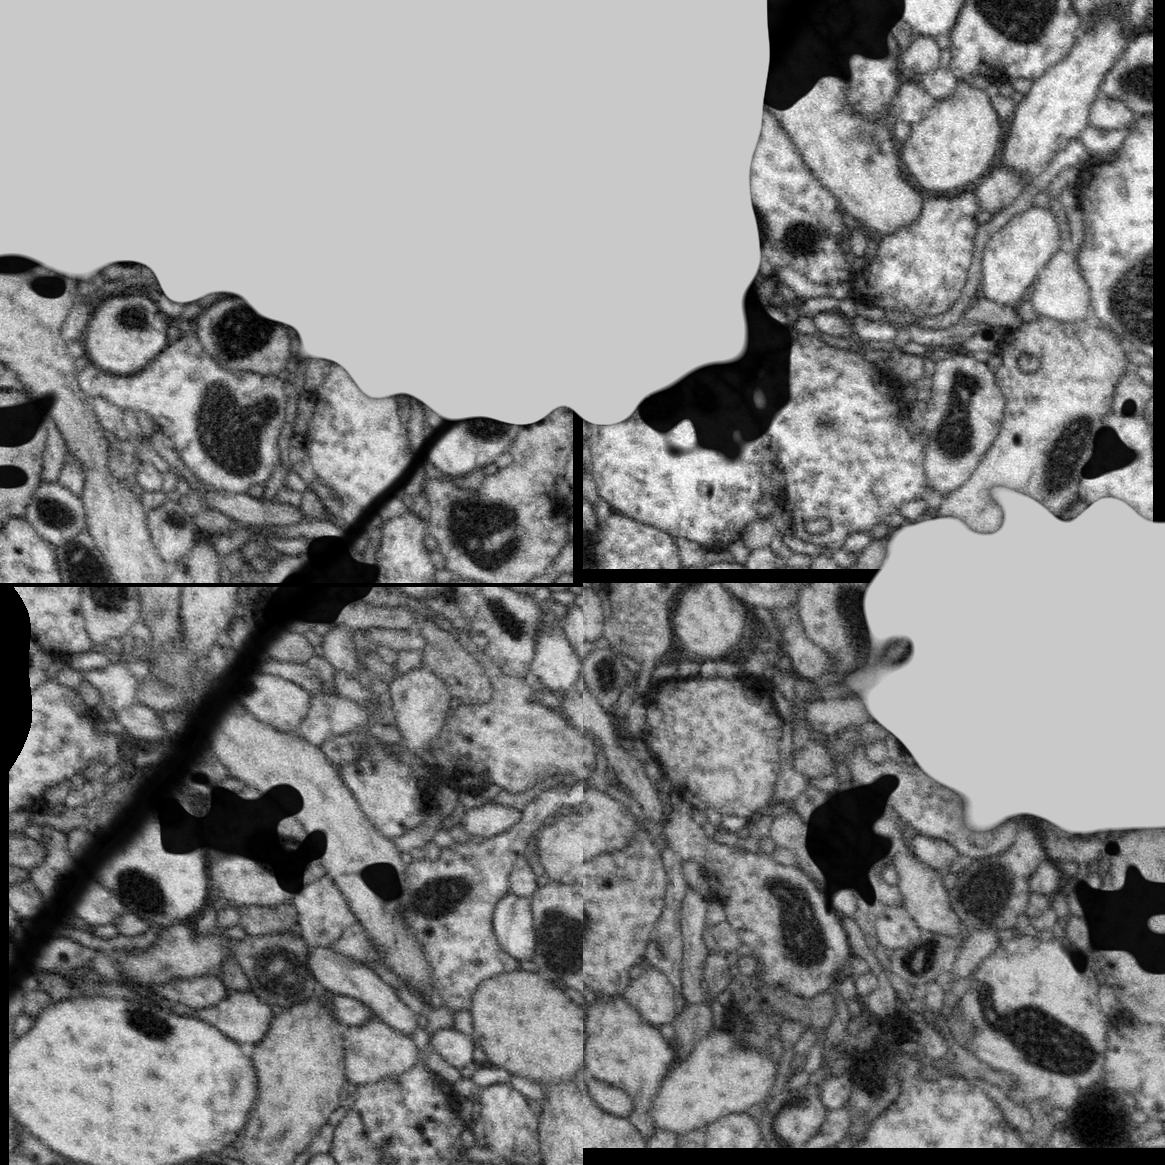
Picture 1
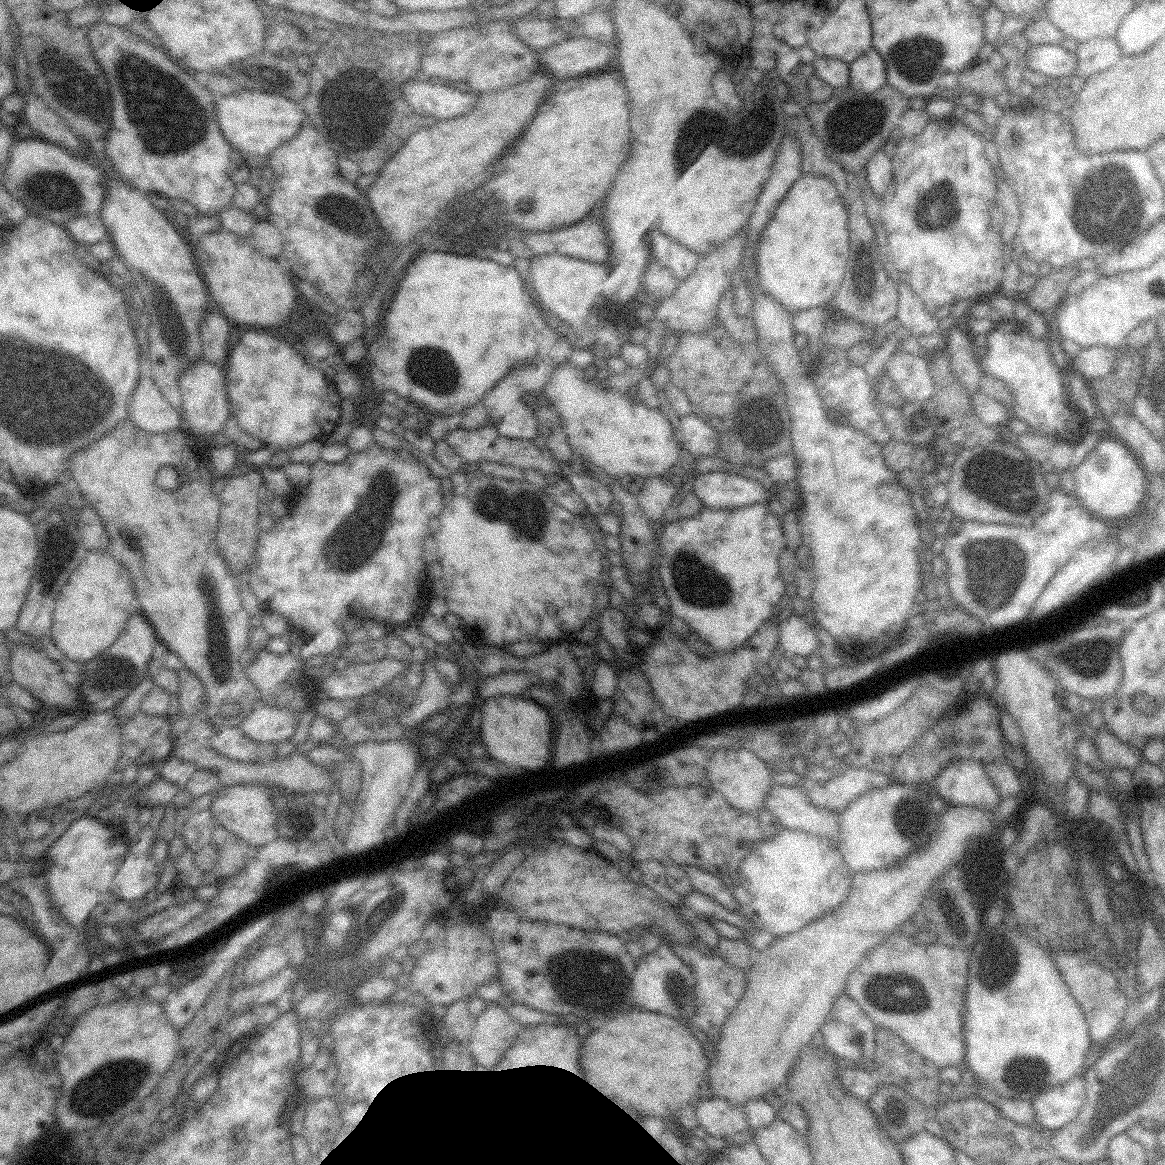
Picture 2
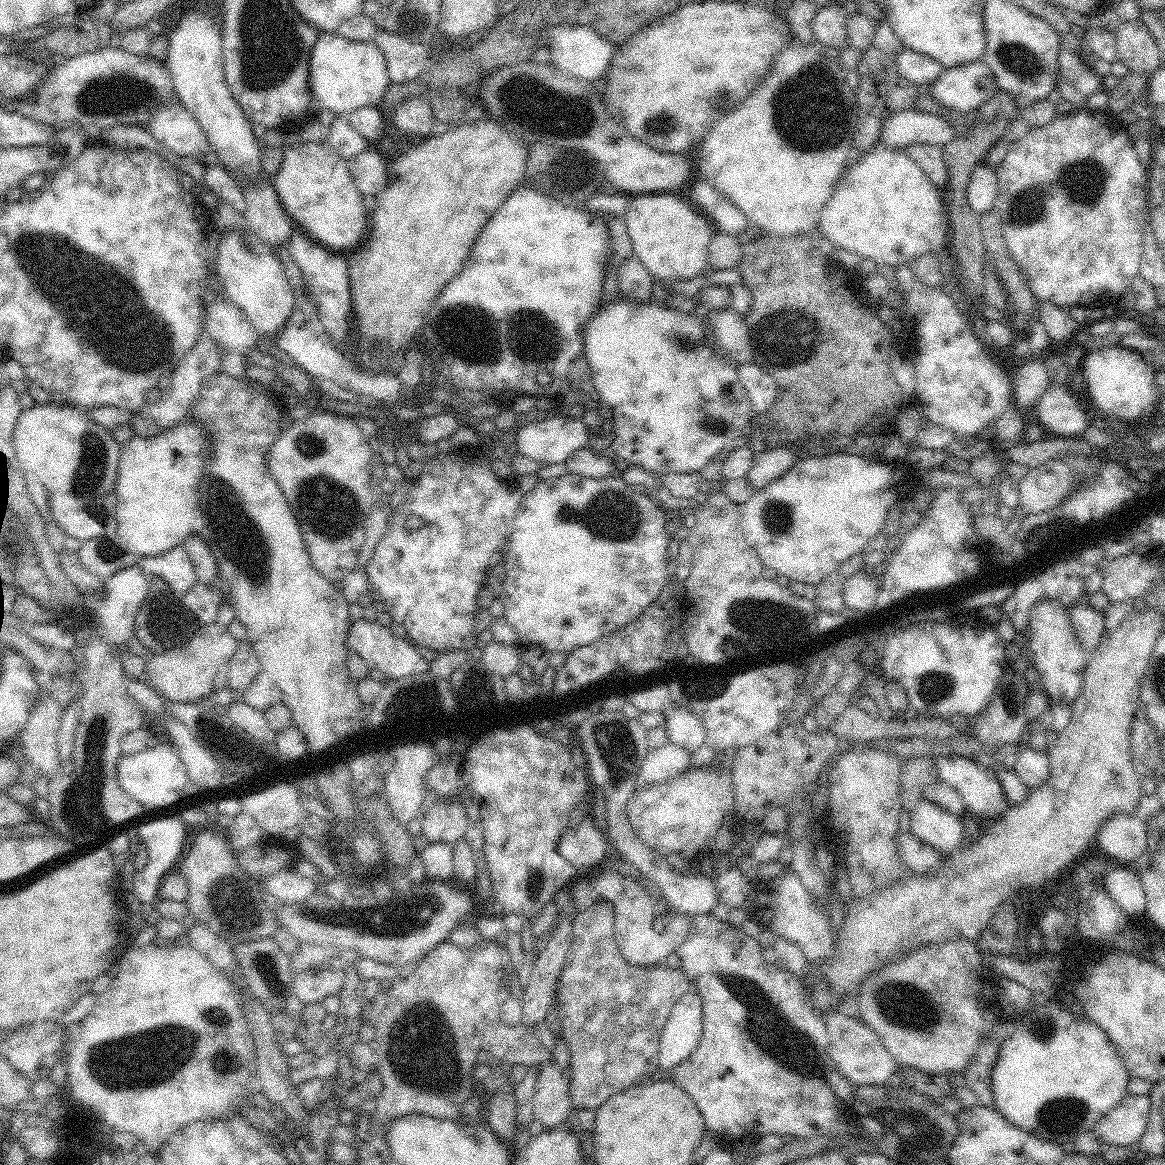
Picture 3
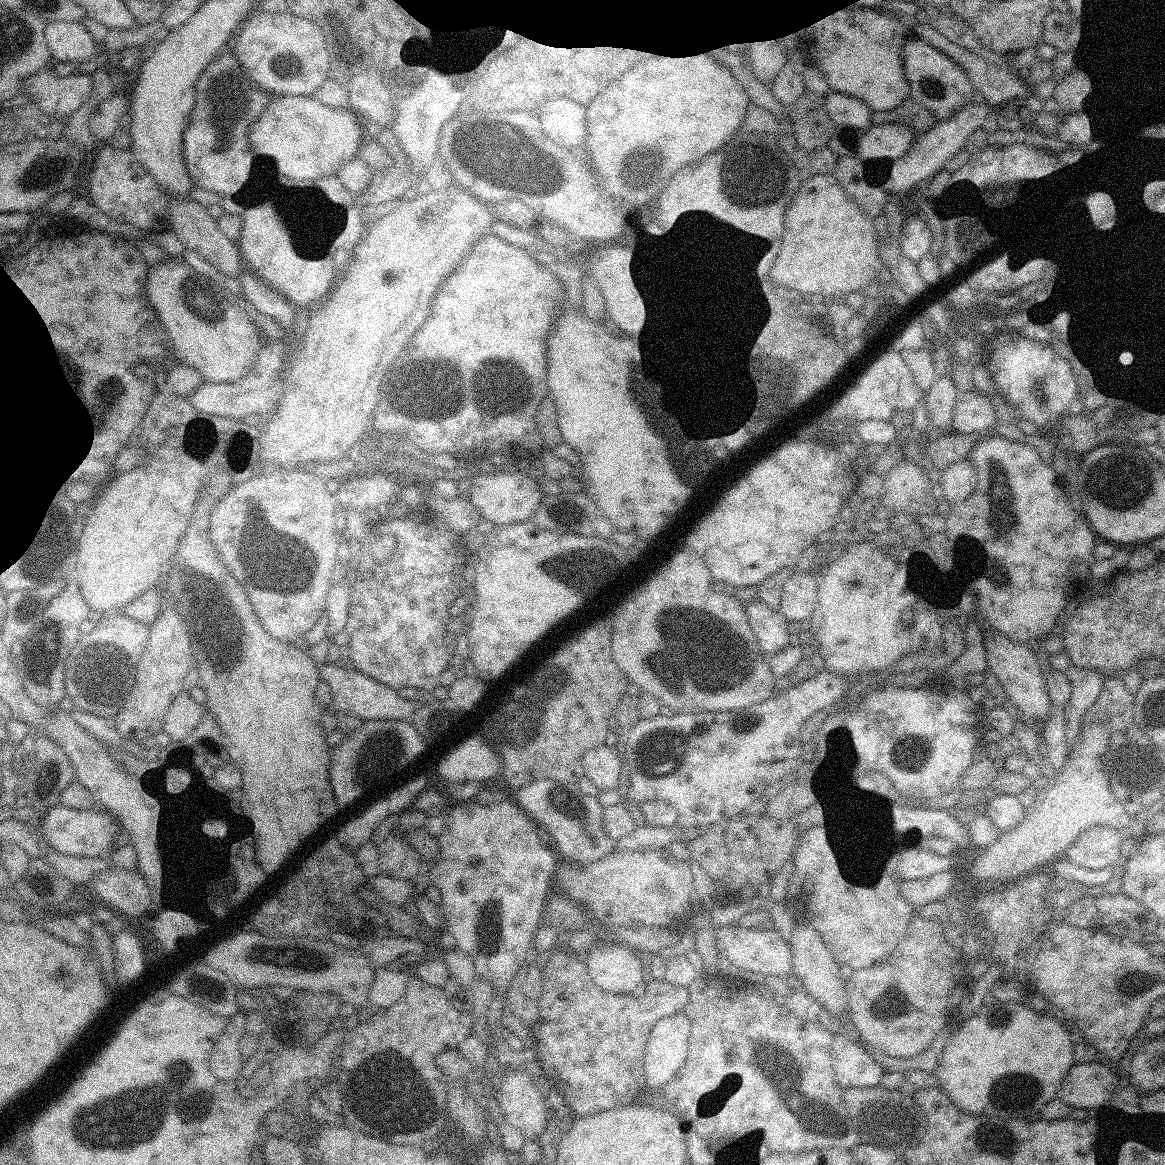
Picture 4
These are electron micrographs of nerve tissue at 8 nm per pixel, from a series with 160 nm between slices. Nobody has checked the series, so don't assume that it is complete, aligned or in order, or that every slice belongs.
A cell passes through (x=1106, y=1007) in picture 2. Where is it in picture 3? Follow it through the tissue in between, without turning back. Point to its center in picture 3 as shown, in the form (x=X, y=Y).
(x=1150, y=1019)

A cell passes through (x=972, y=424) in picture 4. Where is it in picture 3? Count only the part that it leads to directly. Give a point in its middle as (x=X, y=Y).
(x=1059, y=414)

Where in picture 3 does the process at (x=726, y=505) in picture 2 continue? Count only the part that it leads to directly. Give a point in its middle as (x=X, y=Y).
(x=769, y=466)

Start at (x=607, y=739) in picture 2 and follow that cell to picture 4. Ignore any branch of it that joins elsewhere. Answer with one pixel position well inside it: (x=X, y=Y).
(x=602, y=767)

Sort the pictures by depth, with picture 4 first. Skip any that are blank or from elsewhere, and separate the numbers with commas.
4, 3, 1, 2

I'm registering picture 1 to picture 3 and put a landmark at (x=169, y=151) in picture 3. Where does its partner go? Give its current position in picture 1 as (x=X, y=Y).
(x=1131, y=130)

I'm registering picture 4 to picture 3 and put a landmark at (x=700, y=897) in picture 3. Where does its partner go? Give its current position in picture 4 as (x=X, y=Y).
(x=693, y=950)

